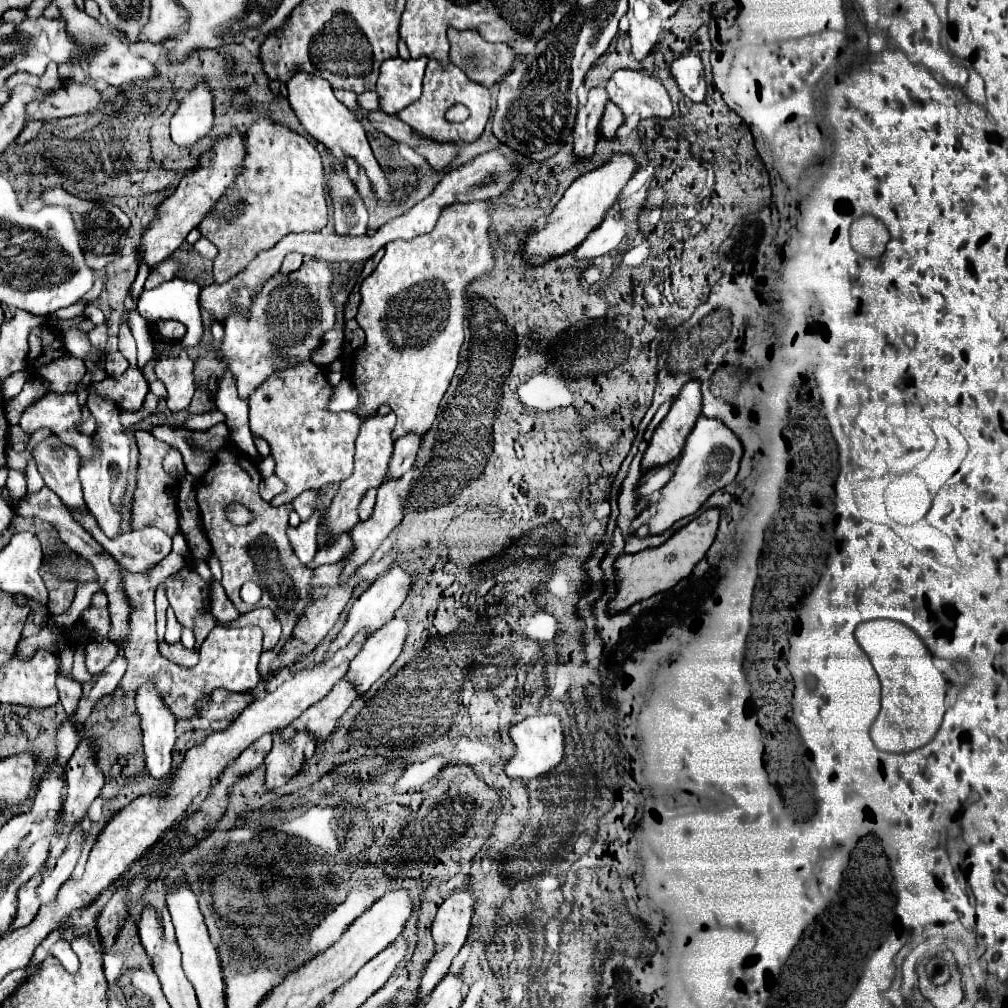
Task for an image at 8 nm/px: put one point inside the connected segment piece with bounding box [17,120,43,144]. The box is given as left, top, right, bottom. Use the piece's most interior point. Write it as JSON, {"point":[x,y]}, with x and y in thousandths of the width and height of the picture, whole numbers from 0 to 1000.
{"point":[31,127]}

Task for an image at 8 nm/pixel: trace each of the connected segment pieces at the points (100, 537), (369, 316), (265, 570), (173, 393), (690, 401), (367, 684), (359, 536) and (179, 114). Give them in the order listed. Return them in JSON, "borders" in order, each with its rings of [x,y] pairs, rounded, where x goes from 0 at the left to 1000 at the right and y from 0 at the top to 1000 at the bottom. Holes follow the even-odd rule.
{"borders":[[[[73,507],[71,511],[106,548],[116,552],[116,556],[124,554],[124,563],[128,563],[128,567],[146,567],[170,548],[170,532],[158,524],[148,522],[142,526],[132,526],[111,536],[98,524],[88,507]]],[[[485,200],[447,202],[445,206],[438,208],[436,220],[430,230],[414,234],[410,238],[390,238],[382,242],[382,252],[378,260],[358,282],[354,319],[364,331],[364,337],[358,345],[352,347],[348,363],[348,381],[356,389],[354,413],[364,415],[372,411],[380,401],[384,401],[394,411],[394,421],[388,431],[390,437],[396,437],[404,431],[424,431],[434,413],[436,401],[447,381],[449,369],[453,365],[455,345],[459,341],[459,288],[465,280],[483,274],[489,266],[485,216]]],[[[223,442],[217,446],[213,458],[203,468],[203,472],[199,472],[195,478],[195,500],[199,506],[205,534],[211,542],[213,552],[219,556],[219,563],[221,563],[219,581],[223,583],[227,595],[233,599],[237,609],[245,607],[247,603],[239,597],[237,585],[243,577],[251,575],[261,585],[261,593],[257,595],[255,601],[269,603],[281,621],[279,637],[271,645],[259,649],[257,667],[263,669],[267,665],[267,659],[271,657],[271,653],[275,653],[275,649],[279,647],[279,641],[283,639],[283,635],[289,631],[303,601],[309,597],[307,575],[311,571],[311,565],[303,563],[303,560],[299,560],[295,556],[295,552],[291,550],[291,544],[285,536],[285,530],[283,530],[287,508],[291,506],[291,502],[283,500],[283,502],[271,504],[267,498],[263,498],[257,492],[257,488],[255,488],[257,478],[259,478],[259,470],[253,462],[253,458],[247,456],[247,452],[243,452],[241,448],[233,446],[231,442]],[[229,498],[239,498],[245,504],[249,504],[249,508],[253,508],[253,516],[245,522],[229,520],[223,512],[223,502]]],[[[150,331],[154,337],[154,369],[156,375],[164,381],[168,395],[166,395],[166,403],[170,409],[180,409],[184,405],[188,405],[188,399],[191,395],[193,389],[193,381],[191,377],[191,357],[188,357],[186,347],[180,347],[180,351],[174,355],[168,351],[170,347],[170,339]]],[[[686,377],[678,383],[674,395],[668,399],[660,417],[652,423],[648,437],[636,456],[636,468],[660,462],[676,452],[680,437],[695,411],[693,379]]],[[[390,613],[376,627],[370,627],[358,641],[358,647],[346,659],[342,669],[344,677],[350,679],[354,690],[360,690],[394,655],[398,649],[400,635],[404,631],[404,615]]],[[[394,476],[380,480],[374,490],[370,512],[362,518],[356,518],[346,528],[350,546],[344,548],[340,554],[344,556],[344,560],[338,569],[338,579],[342,573],[346,573],[356,562],[360,562],[370,552],[370,548],[378,542],[378,538],[386,532],[386,528],[398,518],[400,508],[398,508],[398,498],[392,488],[392,482],[394,482]]],[[[201,83],[193,85],[178,109],[170,117],[170,137],[176,145],[188,147],[195,139],[207,133],[211,127],[211,95],[209,89]]]]}

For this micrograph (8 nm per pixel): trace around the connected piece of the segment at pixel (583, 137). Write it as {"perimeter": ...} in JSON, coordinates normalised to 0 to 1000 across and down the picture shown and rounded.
{"perimeter":[[[594,85],[584,91],[582,103],[574,107],[572,123],[568,131],[568,151],[572,157],[588,155],[590,143],[594,139],[594,121],[596,121],[602,99],[604,97],[602,97],[600,87]]]}

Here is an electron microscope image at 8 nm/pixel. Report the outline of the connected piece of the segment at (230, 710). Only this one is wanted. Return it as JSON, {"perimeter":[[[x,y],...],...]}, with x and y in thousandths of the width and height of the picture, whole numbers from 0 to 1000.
{"perimeter":[[[215,685],[207,688],[207,694],[199,694],[195,698],[195,712],[203,714],[219,714],[219,712],[229,712],[233,714],[243,700],[251,696],[251,690],[241,690],[241,688],[231,688],[223,685]]]}

